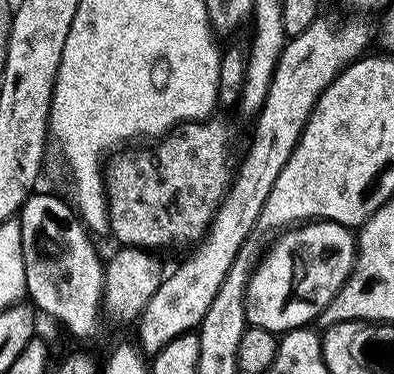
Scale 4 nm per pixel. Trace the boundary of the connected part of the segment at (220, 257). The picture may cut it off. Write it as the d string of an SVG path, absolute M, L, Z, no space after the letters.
M319 17L312 21L312 25L308 25L308 29L304 29L304 33L287 38L286 48L280 53L280 61L272 73L272 85L268 85L268 97L264 97L264 105L253 120L254 136L250 139L250 148L247 149L242 164L239 167L237 164L233 172L230 187L226 190L226 196L222 198L222 204L219 205L214 220L210 223L210 230L191 250L195 251L171 275L169 272L163 278L156 293L152 293L148 305L136 320L136 328L138 327L136 343L147 356L157 355L168 341L193 332L201 324L204 313L208 313L208 305L212 305L212 297L216 297L220 285L224 285L224 277L228 277L228 269L232 269L232 261L236 261L236 253L244 245L244 241L253 236L254 226L260 217L260 209L264 209L264 201L268 201L268 193L272 193L272 185L276 177L280 177L280 169L286 164L288 157L292 157L298 139L302 136L307 121L310 120L310 114L314 112L316 101L322 96L324 89L328 89L330 82L367 50L365 47L370 43L369 25L361 23L358 20L361 18L350 18L354 19L341 23L338 19Z

